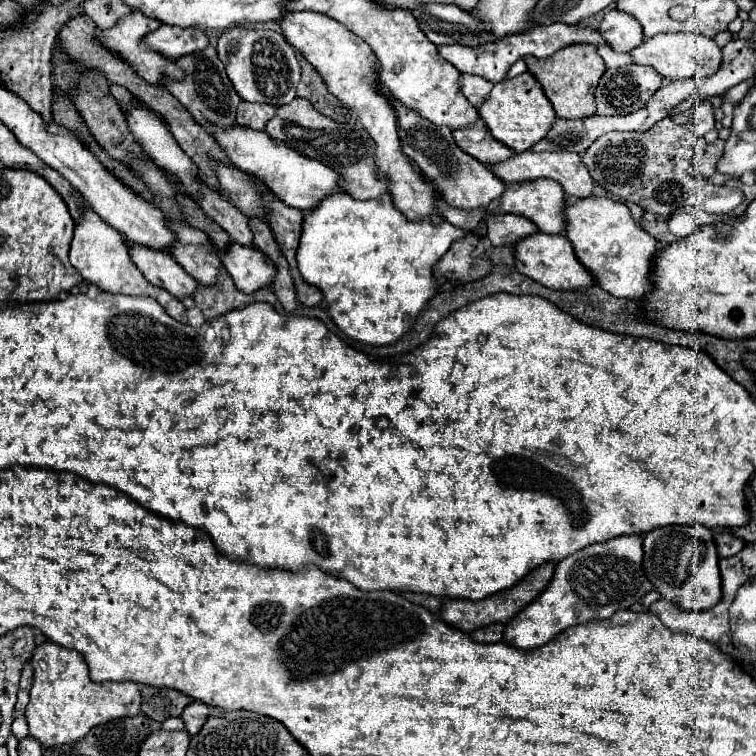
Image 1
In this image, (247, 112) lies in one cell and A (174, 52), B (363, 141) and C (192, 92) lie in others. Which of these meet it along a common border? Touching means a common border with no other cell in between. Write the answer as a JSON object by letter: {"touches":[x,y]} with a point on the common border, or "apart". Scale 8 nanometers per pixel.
{"A":"apart","B":{"touches":[269,119]},"C":{"touches":[235,112]}}

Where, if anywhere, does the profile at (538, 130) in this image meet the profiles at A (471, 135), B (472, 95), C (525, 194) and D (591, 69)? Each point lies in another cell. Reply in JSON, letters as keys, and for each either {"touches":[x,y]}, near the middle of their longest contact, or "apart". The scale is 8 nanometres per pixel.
{"A":{"touches":[494,137]},"B":{"touches":[487,97]},"C":"apart","D":{"touches":[543,92]}}

